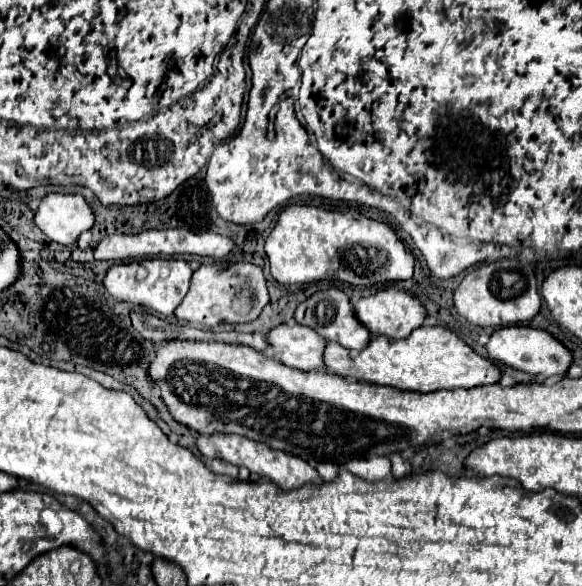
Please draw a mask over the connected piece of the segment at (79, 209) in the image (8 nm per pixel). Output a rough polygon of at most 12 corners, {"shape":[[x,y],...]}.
{"shape":[[48,193],[34,221],[50,241],[72,245],[92,229],[82,195]]}

